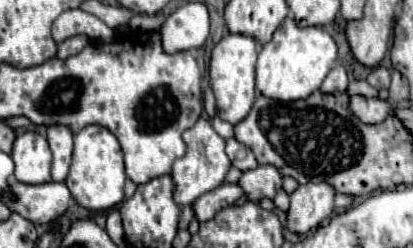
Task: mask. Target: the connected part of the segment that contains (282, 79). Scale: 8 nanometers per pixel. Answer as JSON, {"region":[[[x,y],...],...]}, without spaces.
{"region":[[[284,19],[272,39],[258,53],[256,89],[274,101],[298,101],[320,89],[326,73],[336,61],[336,43],[320,27],[300,29],[294,19]]]}

